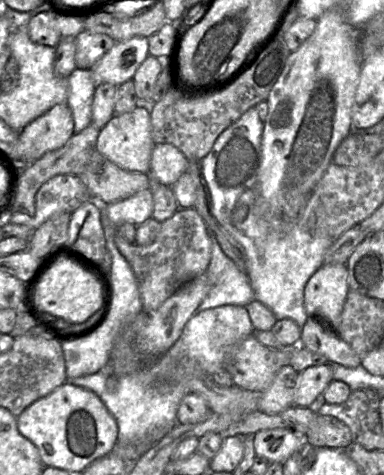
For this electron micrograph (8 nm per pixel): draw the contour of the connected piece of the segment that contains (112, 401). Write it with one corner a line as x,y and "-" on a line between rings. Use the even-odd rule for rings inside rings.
108,364
94,374
67,378
68,383
95,393
114,417
118,427
118,442
131,442
145,436
151,430
170,431
177,422
177,410
183,397
189,393
184,384
176,384
169,391
158,391
144,386
137,376
112,376
-
115,377
117,389
110,392
106,387
108,378

